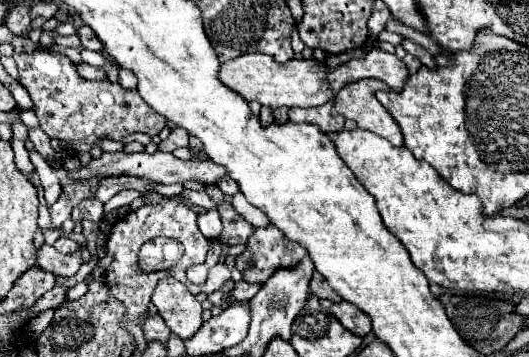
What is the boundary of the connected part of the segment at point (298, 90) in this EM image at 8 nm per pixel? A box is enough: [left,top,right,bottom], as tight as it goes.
[219,54,333,110]

